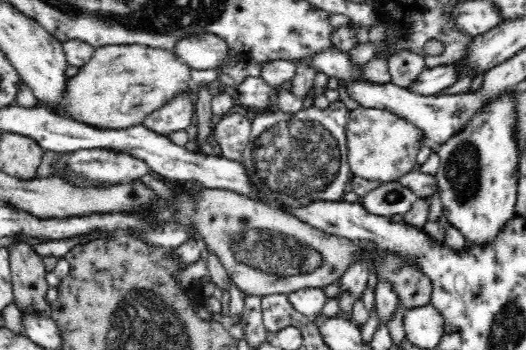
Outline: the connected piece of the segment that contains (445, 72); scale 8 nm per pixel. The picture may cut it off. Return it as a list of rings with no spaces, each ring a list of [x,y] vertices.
[[[452,65],[434,66],[433,68],[423,67],[414,82],[406,89],[421,96],[431,96],[457,81],[456,76],[454,76],[455,69]]]

